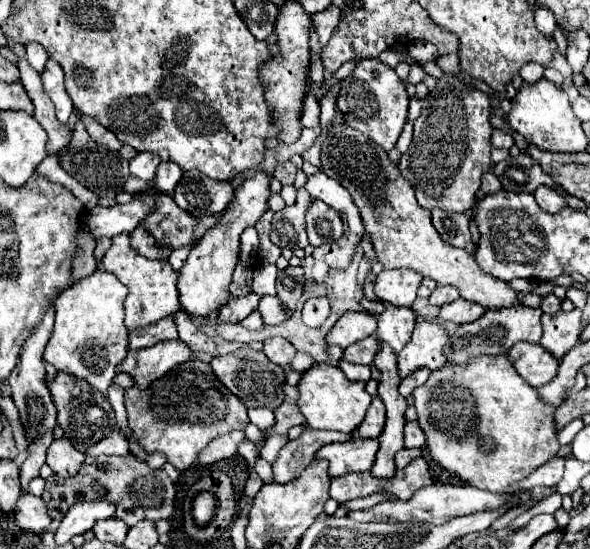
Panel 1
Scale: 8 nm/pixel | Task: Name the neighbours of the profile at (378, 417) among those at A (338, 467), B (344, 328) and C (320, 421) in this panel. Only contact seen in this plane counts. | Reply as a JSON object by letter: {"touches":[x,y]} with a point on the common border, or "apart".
{"A":{"touches":[366,438]},"B":"apart","C":{"touches":[364,415]}}

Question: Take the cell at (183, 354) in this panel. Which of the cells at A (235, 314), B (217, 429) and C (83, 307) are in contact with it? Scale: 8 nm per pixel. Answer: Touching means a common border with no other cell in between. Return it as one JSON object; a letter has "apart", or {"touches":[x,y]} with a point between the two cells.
{"A":"apart","B":{"touches":[163,374]},"C":{"touches":[122,361]}}

